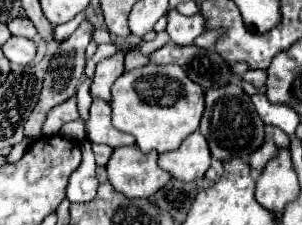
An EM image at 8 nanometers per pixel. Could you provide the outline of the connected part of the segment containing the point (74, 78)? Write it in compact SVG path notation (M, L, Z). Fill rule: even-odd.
M86 20L86 22L82 22L82 24L78 26L78 30L76 30L64 44L58 46L56 54L52 56L52 62L50 62L50 64L52 64L52 70L46 74L44 88L42 88L42 92L40 92L38 104L36 104L36 108L32 110L30 118L28 118L26 124L24 124L24 134L26 134L28 140L34 142L34 140L42 138L42 124L44 124L44 120L46 120L46 114L54 108L54 104L64 102L66 98L74 96L74 92L76 92L76 88L78 88L78 84L80 84L82 76L84 76L84 66L86 66L86 56L84 56L84 52L86 52L86 46L90 44L90 40L92 40L92 24Z

